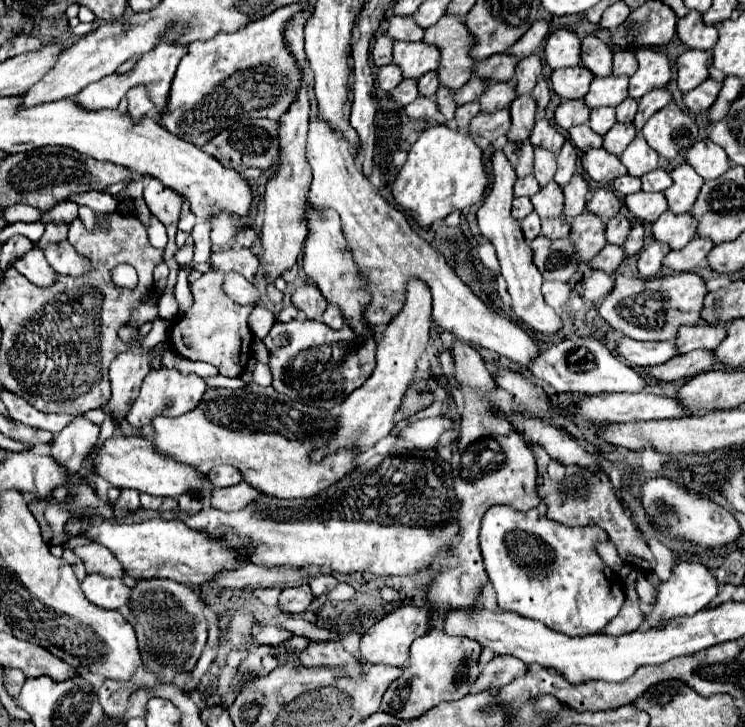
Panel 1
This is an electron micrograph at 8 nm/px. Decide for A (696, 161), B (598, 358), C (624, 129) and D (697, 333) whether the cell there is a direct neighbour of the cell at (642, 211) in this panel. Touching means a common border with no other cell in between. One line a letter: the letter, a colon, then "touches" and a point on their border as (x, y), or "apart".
A: apart
B: apart
C: apart
D: apart

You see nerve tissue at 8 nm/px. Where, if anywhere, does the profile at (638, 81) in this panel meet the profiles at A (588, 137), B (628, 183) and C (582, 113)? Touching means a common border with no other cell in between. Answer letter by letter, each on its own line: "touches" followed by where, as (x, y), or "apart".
A: apart
B: apart
C: apart

